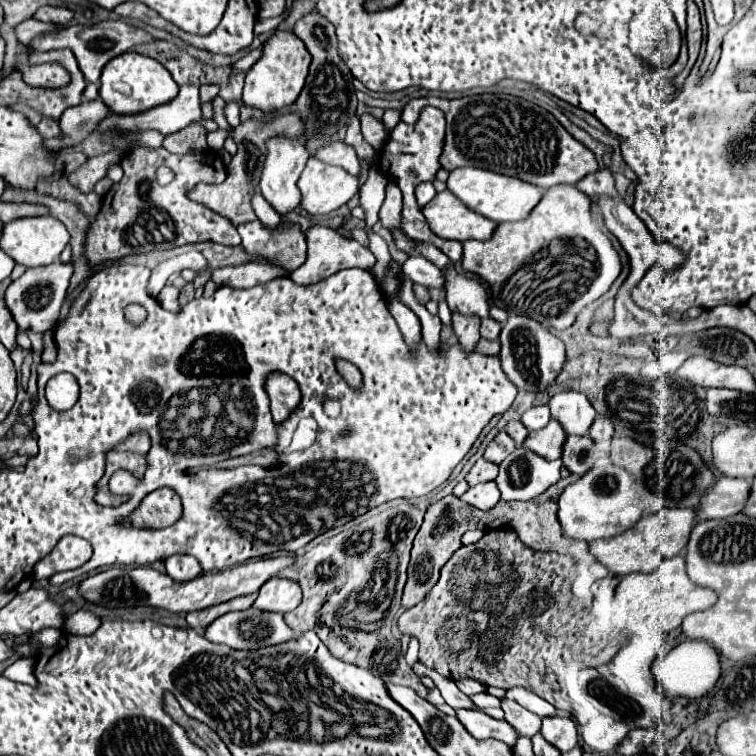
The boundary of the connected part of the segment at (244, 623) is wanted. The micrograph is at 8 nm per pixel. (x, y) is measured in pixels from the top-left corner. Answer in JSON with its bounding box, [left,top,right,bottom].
[202,608,296,650]

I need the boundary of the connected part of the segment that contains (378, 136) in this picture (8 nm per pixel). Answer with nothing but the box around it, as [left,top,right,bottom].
[362,114,386,150]

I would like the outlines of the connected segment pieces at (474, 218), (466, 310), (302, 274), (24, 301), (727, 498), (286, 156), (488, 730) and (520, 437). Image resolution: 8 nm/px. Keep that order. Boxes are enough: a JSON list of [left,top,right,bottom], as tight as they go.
[[422,190,496,240],[444,266,490,318],[292,226,372,286],[4,262,72,349],[702,478,750,520],[260,136,310,214],[456,708,518,746],[504,422,528,446]]

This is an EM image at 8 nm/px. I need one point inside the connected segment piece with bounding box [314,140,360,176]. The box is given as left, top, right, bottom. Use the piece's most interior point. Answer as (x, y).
(337, 153)

